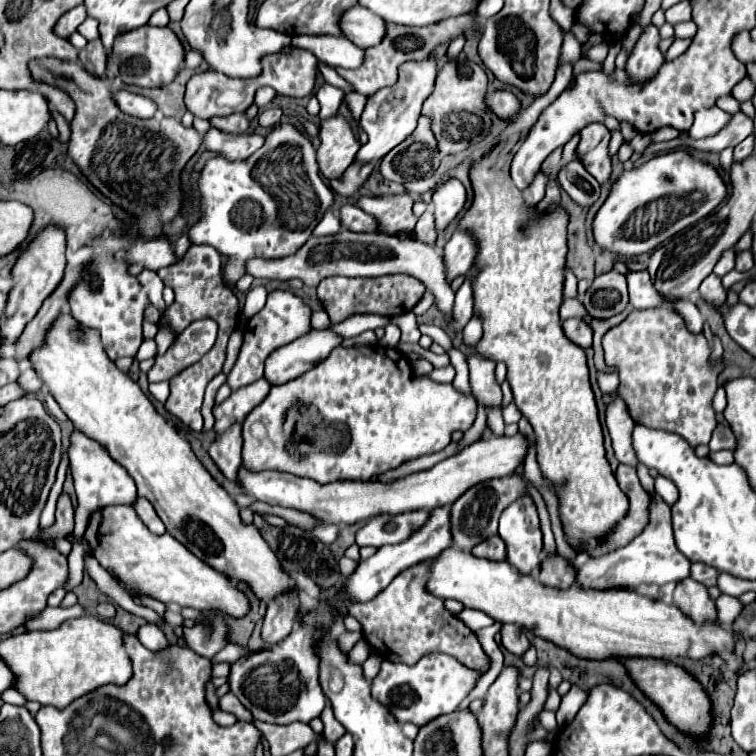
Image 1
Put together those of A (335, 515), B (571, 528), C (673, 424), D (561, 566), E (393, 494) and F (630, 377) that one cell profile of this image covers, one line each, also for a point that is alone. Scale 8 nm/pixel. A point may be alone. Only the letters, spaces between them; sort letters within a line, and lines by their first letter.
A E
B
C F
D

